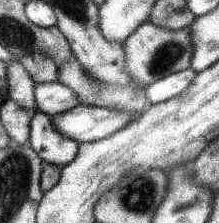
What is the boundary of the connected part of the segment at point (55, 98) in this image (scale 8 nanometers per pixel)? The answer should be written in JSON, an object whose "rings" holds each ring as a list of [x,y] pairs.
{"rings":[[[58,81],[36,83],[32,92],[33,101],[38,112],[52,116],[68,111],[79,105],[73,91]]]}

